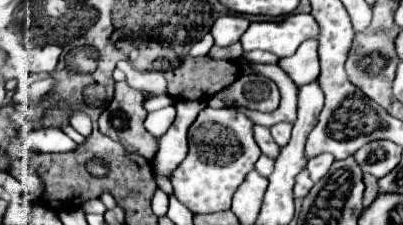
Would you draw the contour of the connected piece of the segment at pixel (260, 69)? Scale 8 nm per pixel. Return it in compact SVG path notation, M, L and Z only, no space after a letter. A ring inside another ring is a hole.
M239 57L237 59L237 65L243 71L245 69L251 69L257 75L263 75L263 77L273 79L277 83L279 91L281 91L281 105L271 113L251 111L251 109L239 107L239 105L227 105L229 109L245 114L253 123L259 123L259 125L265 125L265 127L271 127L271 125L275 125L279 121L293 121L295 119L295 113L297 113L297 89L295 89L295 83L289 79L289 75L279 65L251 63L245 57Z

